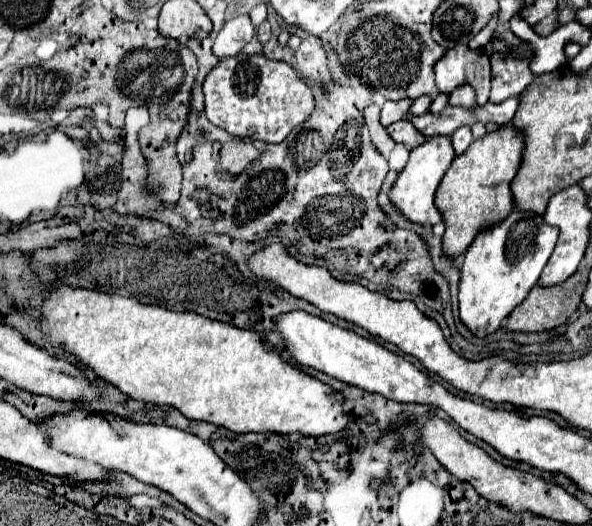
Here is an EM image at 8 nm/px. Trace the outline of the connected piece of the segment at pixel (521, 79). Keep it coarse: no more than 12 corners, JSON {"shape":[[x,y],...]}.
{"shape":[[510,29],[492,35],[490,101],[522,93],[534,77],[528,47]]}

